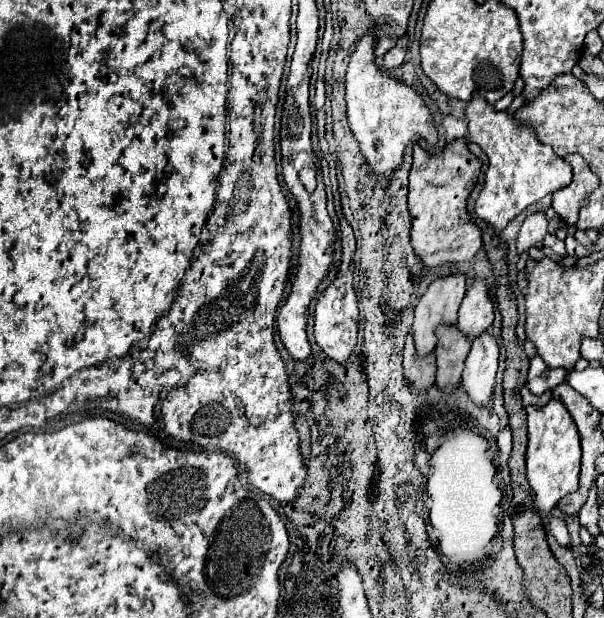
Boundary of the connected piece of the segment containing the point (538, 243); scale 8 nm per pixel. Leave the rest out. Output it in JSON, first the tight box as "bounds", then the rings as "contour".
{"bounds":[517,213,548,253],"contour":[[[535,213],[535,215],[529,215],[521,229],[519,231],[519,237],[517,237],[517,251],[523,253],[531,247],[543,247],[542,241],[548,233],[548,220],[545,219],[543,213]]]}

